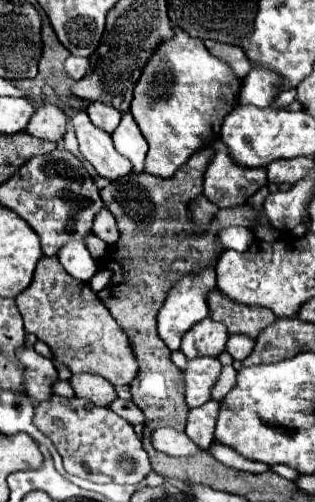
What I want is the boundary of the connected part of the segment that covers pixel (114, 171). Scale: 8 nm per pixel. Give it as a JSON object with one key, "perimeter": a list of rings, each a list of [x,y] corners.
{"perimeter":[[[79,110],[71,116],[77,140],[79,140],[79,150],[85,160],[89,160],[99,176],[105,176],[109,180],[117,180],[119,176],[127,174],[133,170],[131,162],[121,156],[111,140],[111,134],[93,126],[89,120],[87,112]]]}

